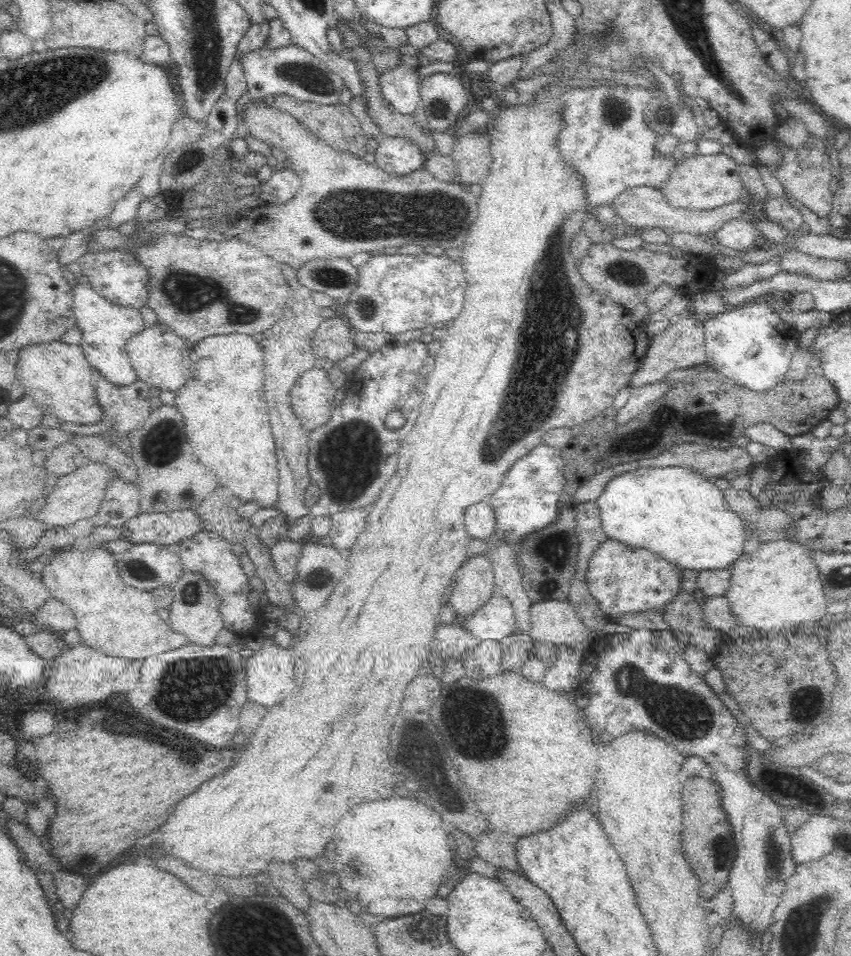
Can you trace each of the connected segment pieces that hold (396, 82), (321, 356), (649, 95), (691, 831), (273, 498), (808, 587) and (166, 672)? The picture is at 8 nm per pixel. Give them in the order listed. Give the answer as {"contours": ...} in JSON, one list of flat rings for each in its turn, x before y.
{"contours":[[[396,64,379,75,380,93,400,115,413,116,420,103,418,67]],[[341,314,323,319,319,327,312,338,312,350,317,360,333,364,355,351,355,332]],[[616,83,615,85,608,86,599,86,597,88,590,87,581,89,579,87,574,87,569,91,566,91,562,96,563,105,565,109,563,110,563,127,561,128,561,133,557,138,557,145,560,149,561,155,563,156,564,162,571,168,574,172,581,174,583,176,583,181,586,186,586,195,588,195,588,205,593,209,597,205,610,205,613,201,622,193,624,190,640,187,640,186,650,186,656,189,664,180,668,180,672,168,676,166,677,162,673,157,664,157,660,153,656,153,654,149,654,140,657,138,654,135,654,131,650,131,644,123,644,108,646,104,652,100,655,94,650,91,648,88,644,87,627,87,626,85,621,85]],[[698,775,683,781,683,831,681,849,693,872,699,876,702,884,702,896,711,898,727,888,729,872,736,856,733,830,721,805,721,791,715,779,706,779]],[[234,332,232,335,213,335,200,340,194,344,189,344,191,356,192,376,186,381,184,386,176,390,174,394,174,405,178,412,182,415,185,433,188,440,191,442,195,455,199,461,206,467,212,470,216,477,219,478,219,483,227,489,232,495,241,500,242,503,248,500,255,500,262,508,276,507,276,502,279,496,279,472,277,469,277,450,275,447,275,436,271,429,269,421,269,406,266,404,267,398,265,395,265,372,264,372,264,354,262,347,255,341,253,336,239,334]],[[773,540,762,543,759,548,751,553,745,553,737,558,729,567,730,586,724,592,724,597,730,605,730,614,734,622,756,629,788,628,788,625,805,624,828,617,826,612,826,595,822,591,822,583,818,579,818,569,806,548,794,540]],[[188,643,154,654,142,662,138,686,126,692,126,700,142,718,224,748,234,740,238,716,246,704,244,661,244,654,215,644,202,647]]]}

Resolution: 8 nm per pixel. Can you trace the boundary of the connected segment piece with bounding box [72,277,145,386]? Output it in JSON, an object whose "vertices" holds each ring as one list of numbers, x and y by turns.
{"vertices":[[84,278,78,279,72,290,73,313,83,335,78,344,83,349,91,368,95,368,112,384,128,386,137,376,126,354,125,345,132,336,145,330,144,319,140,316,138,308,120,306,106,300,99,292,93,290,92,285]]}

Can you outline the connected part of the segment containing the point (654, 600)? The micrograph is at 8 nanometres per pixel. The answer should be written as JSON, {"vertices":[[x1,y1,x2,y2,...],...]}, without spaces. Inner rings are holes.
{"vertices":[[606,540,596,549,588,565,589,591,609,622,630,612,658,612,680,592,681,570,664,557,646,549,632,548,620,541]]}

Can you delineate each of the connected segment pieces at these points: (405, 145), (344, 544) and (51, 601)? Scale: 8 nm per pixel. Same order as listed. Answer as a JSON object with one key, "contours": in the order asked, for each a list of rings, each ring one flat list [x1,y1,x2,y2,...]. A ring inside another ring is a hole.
{"contours":[[[386,137,375,150,375,162,390,175,423,168,425,157,420,147,406,137]],[[368,508,344,509,330,516,329,534,332,546,344,554,356,544,358,535,363,532]],[[52,596,37,608,33,620,41,628,49,629,57,635,65,633,67,630,72,630,74,626,77,626,73,610,63,601]]]}

